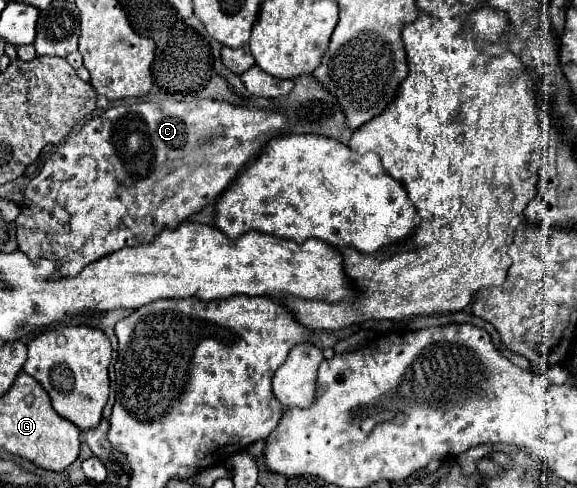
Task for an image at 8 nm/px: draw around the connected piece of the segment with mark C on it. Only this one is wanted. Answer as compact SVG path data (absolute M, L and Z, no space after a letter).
M198 99L192 103L184 103L184 101L140 101L140 103L132 103L132 105L116 105L108 111L102 113L102 117L92 117L90 121L84 123L84 127L76 133L70 135L64 145L60 145L44 163L44 167L40 169L40 173L30 179L28 187L26 187L26 195L24 195L24 203L20 207L20 215L16 217L16 231L18 231L18 247L20 251L28 253L30 257L46 257L50 261L62 261L62 275L76 275L84 265L106 257L108 253L114 253L118 249L126 247L134 247L140 245L142 241L152 241L154 235L158 235L158 231L170 227L170 225L178 225L182 221L186 221L188 217L192 217L194 213L198 213L202 207L206 207L208 203L212 203L228 185L230 181L236 177L236 173L248 165L262 149L264 145L280 135L282 131L288 131L290 123L284 115L280 113L272 113L272 111L260 111L260 109L242 109L236 105L230 105L226 101L212 101L212 99Z

